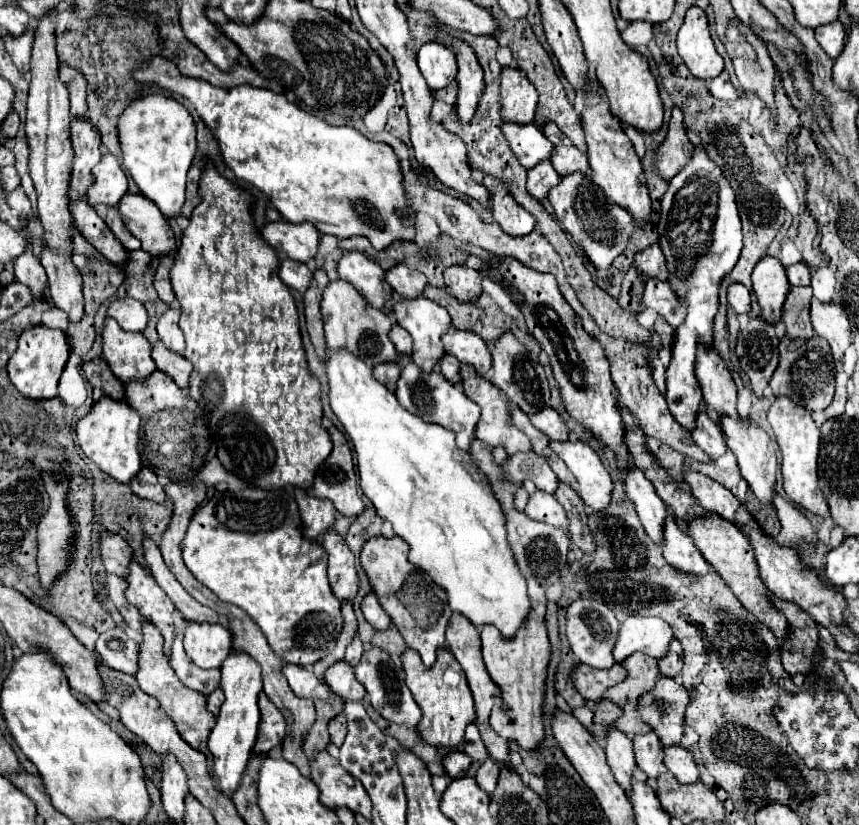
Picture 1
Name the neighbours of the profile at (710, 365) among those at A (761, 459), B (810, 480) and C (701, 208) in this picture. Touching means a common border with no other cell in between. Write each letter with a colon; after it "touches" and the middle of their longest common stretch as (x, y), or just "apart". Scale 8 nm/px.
A: touches (729, 417)
B: apart
C: touches (695, 370)

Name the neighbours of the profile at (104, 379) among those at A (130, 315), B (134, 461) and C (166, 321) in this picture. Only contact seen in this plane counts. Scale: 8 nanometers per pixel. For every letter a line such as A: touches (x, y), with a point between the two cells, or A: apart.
A: apart
B: touches (113, 398)
C: apart

